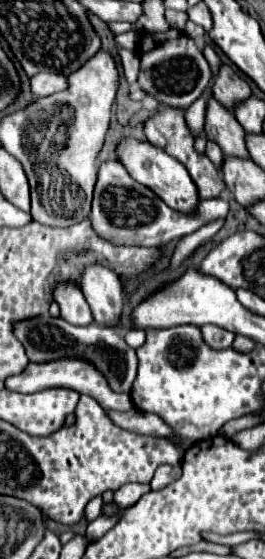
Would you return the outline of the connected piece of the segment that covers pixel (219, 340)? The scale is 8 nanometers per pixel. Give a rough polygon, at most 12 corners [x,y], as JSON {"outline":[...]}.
{"outline":[[203,325],[211,349],[229,349],[235,335],[217,325]]}

